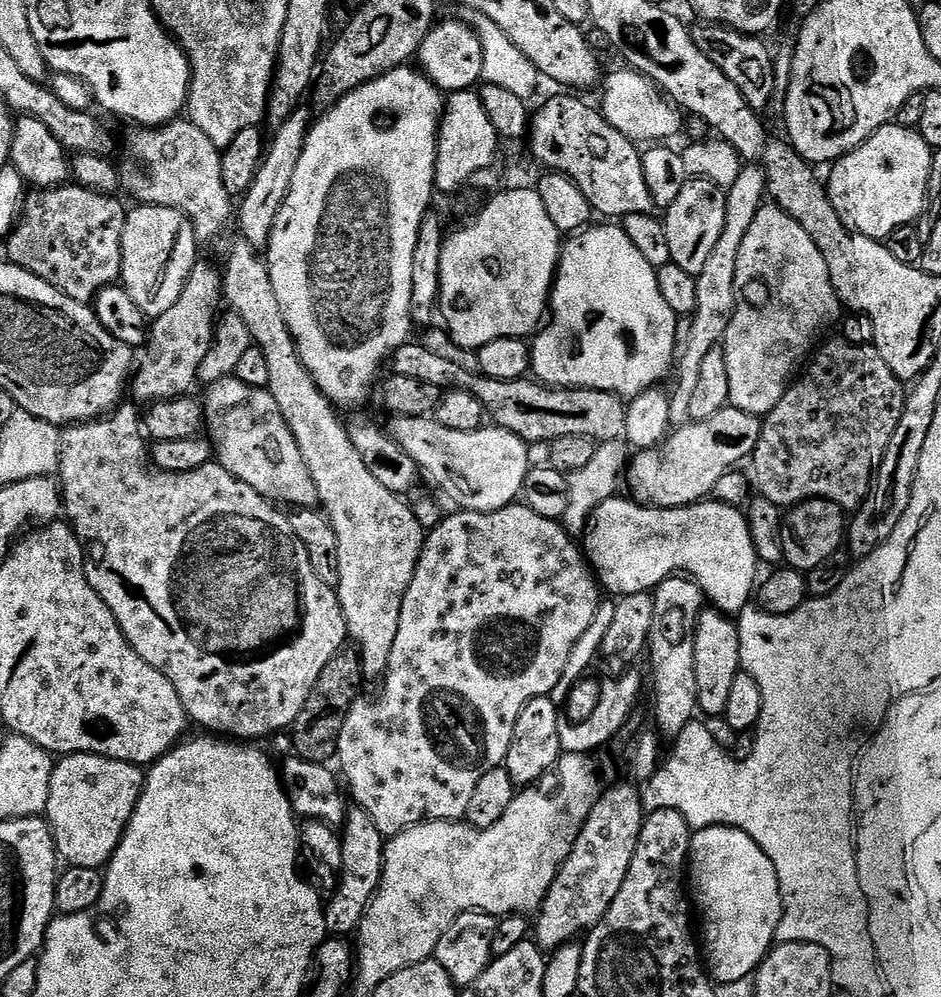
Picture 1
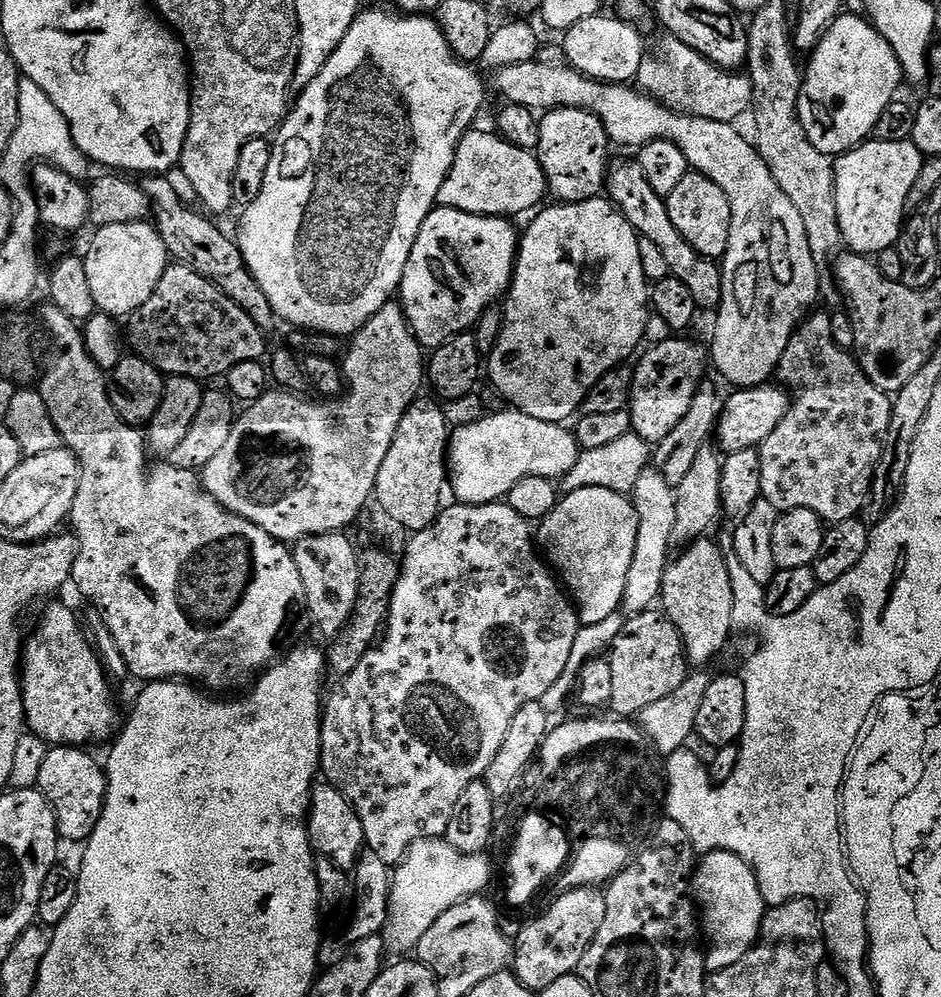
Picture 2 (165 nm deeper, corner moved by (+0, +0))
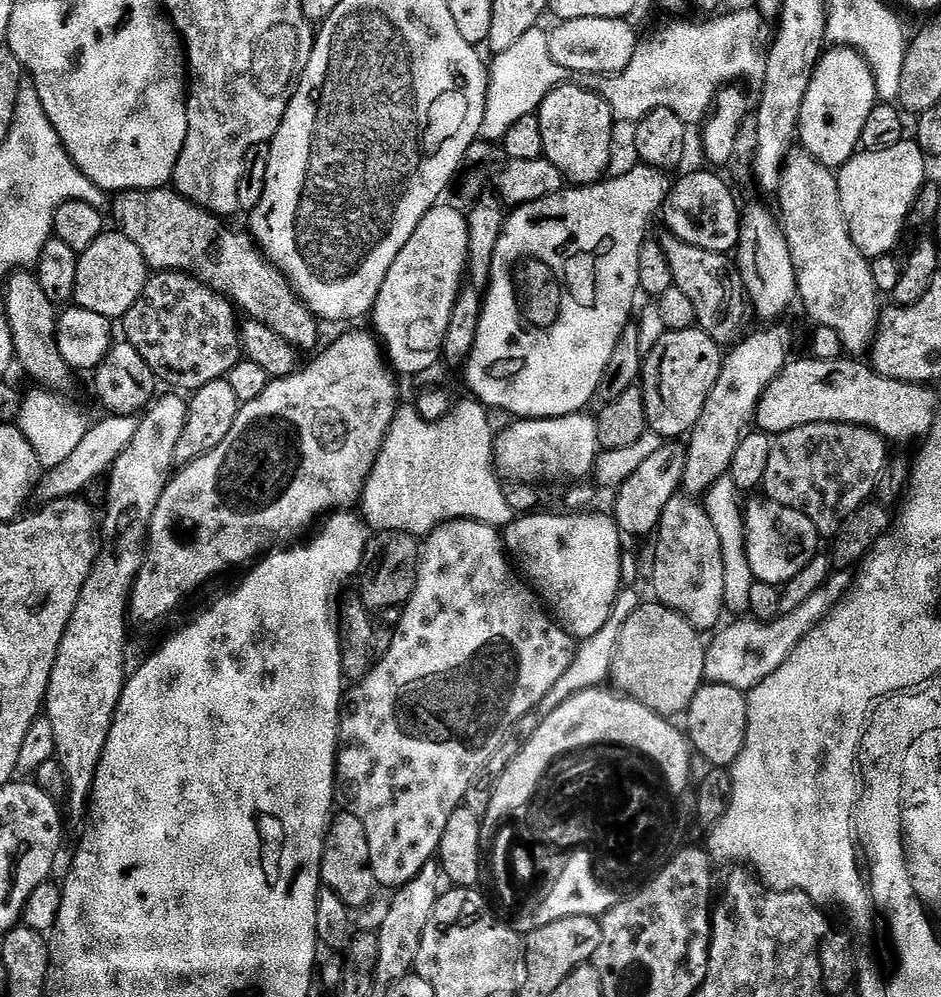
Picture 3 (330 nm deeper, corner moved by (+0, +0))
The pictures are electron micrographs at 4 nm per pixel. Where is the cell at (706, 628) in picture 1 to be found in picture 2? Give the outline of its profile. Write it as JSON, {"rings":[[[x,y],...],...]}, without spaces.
{"rings":[[[712,538],[693,540],[683,549],[680,557],[673,559],[662,578],[662,612],[677,628],[681,641],[684,643],[684,653],[687,662],[692,666],[708,666],[712,659],[728,644],[728,639],[734,633],[734,590],[730,586],[730,570],[728,569],[728,556]]]}

